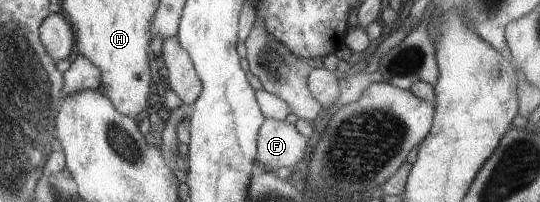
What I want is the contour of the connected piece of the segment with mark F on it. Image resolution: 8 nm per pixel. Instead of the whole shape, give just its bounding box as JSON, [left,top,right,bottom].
[256,118,308,169]

